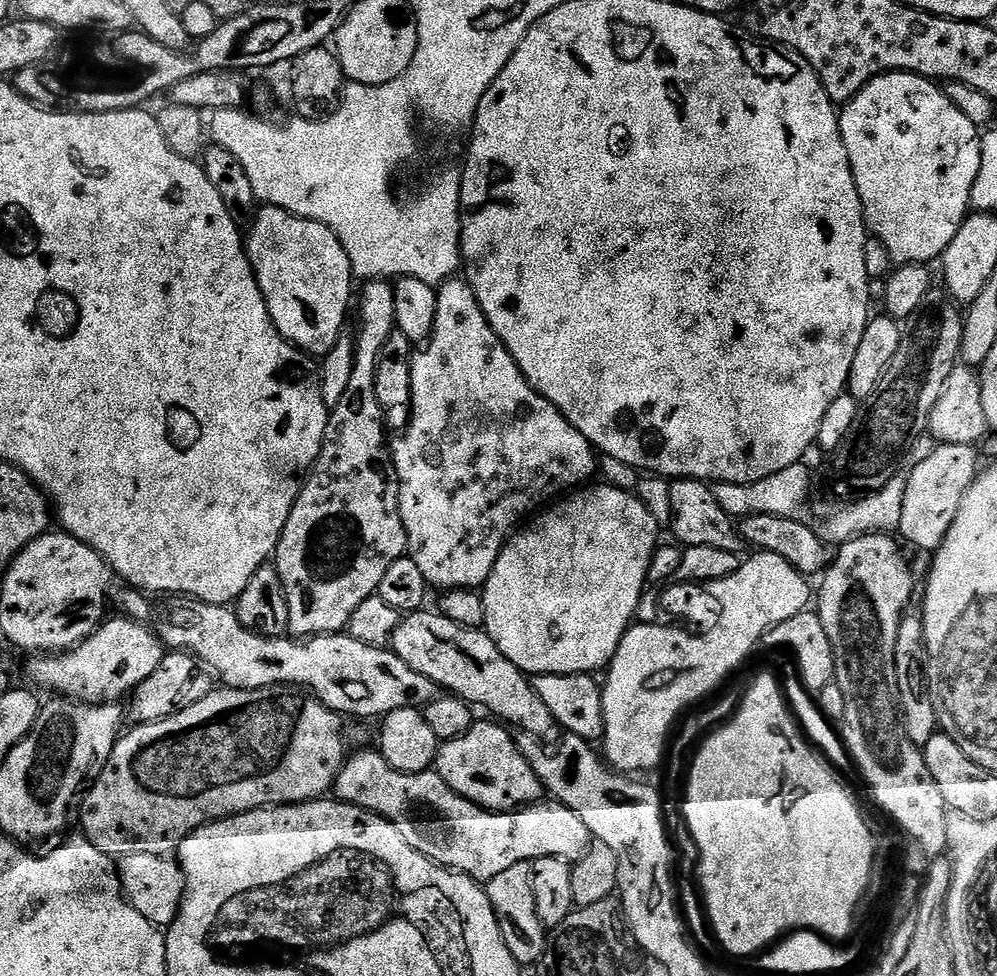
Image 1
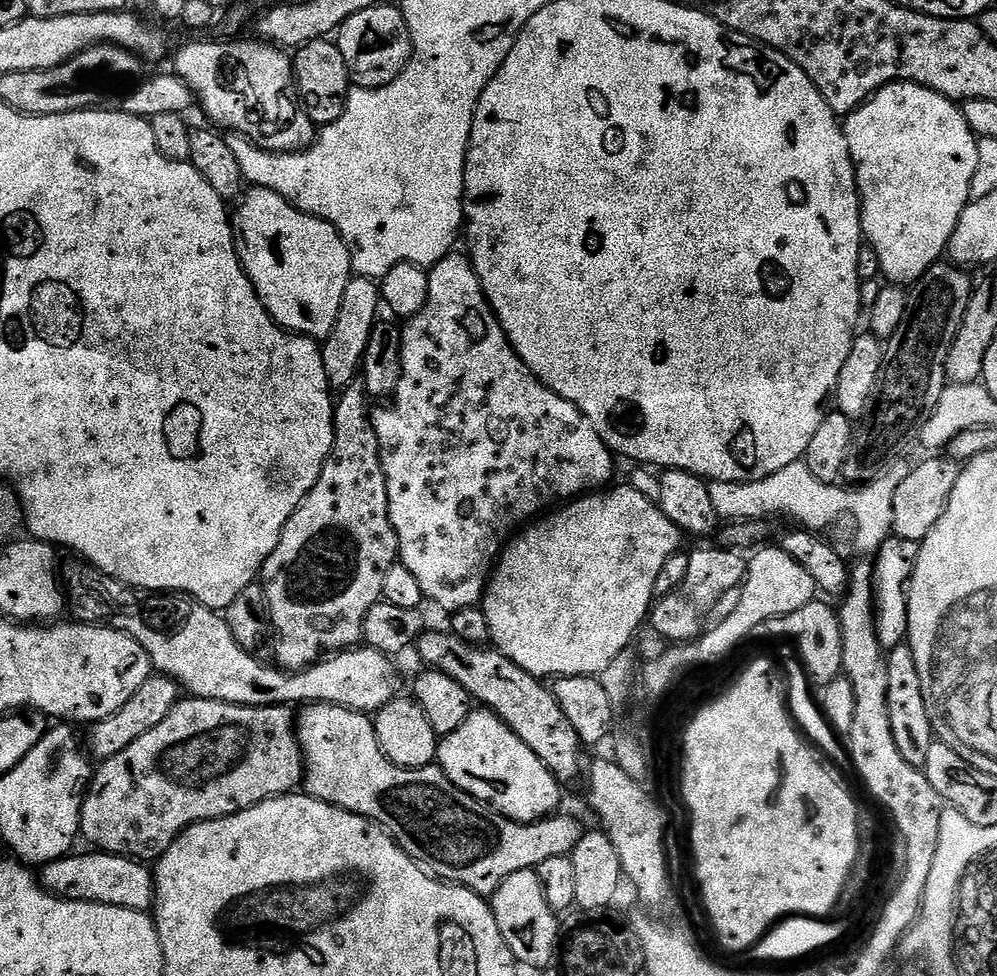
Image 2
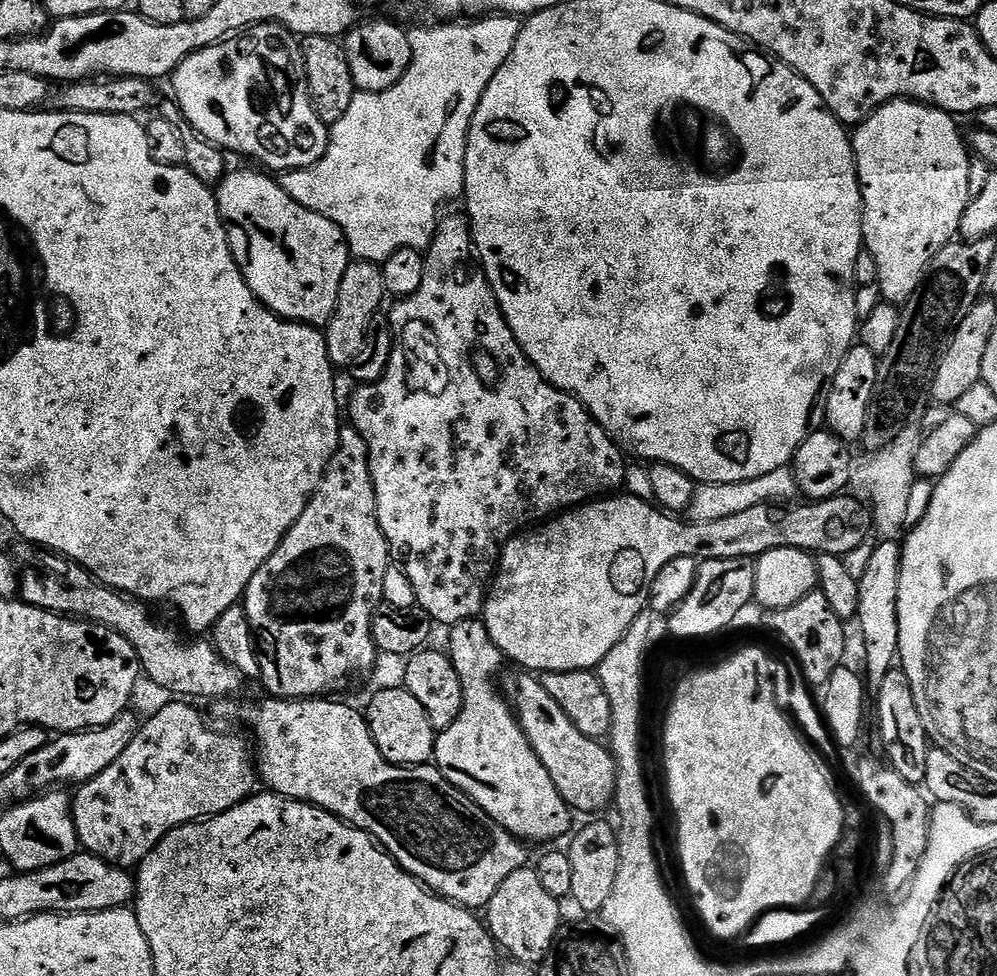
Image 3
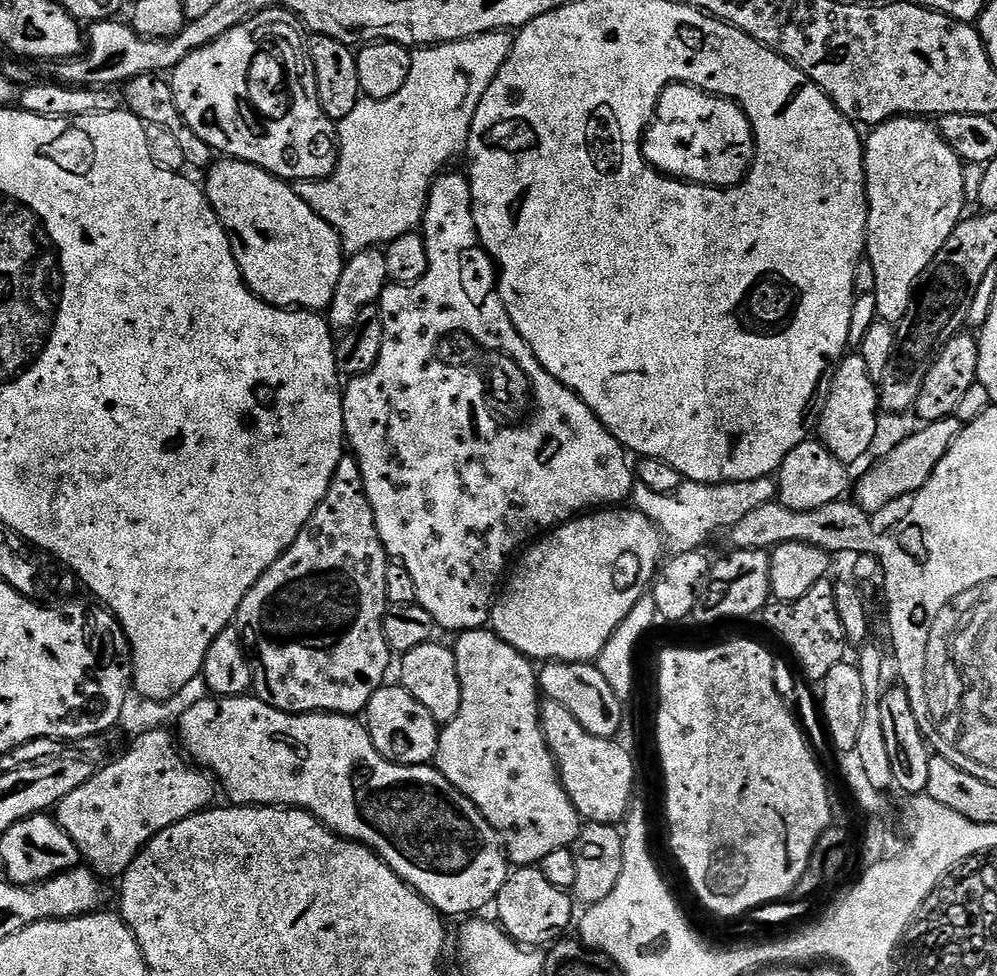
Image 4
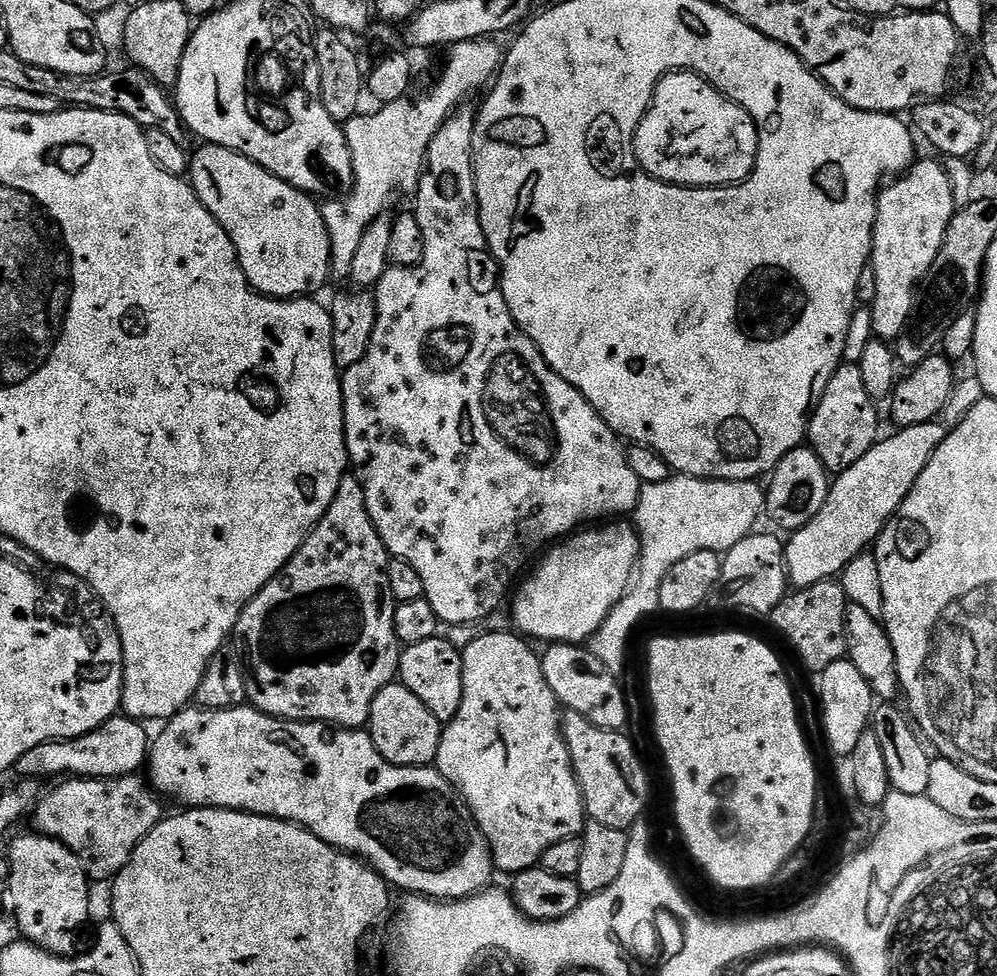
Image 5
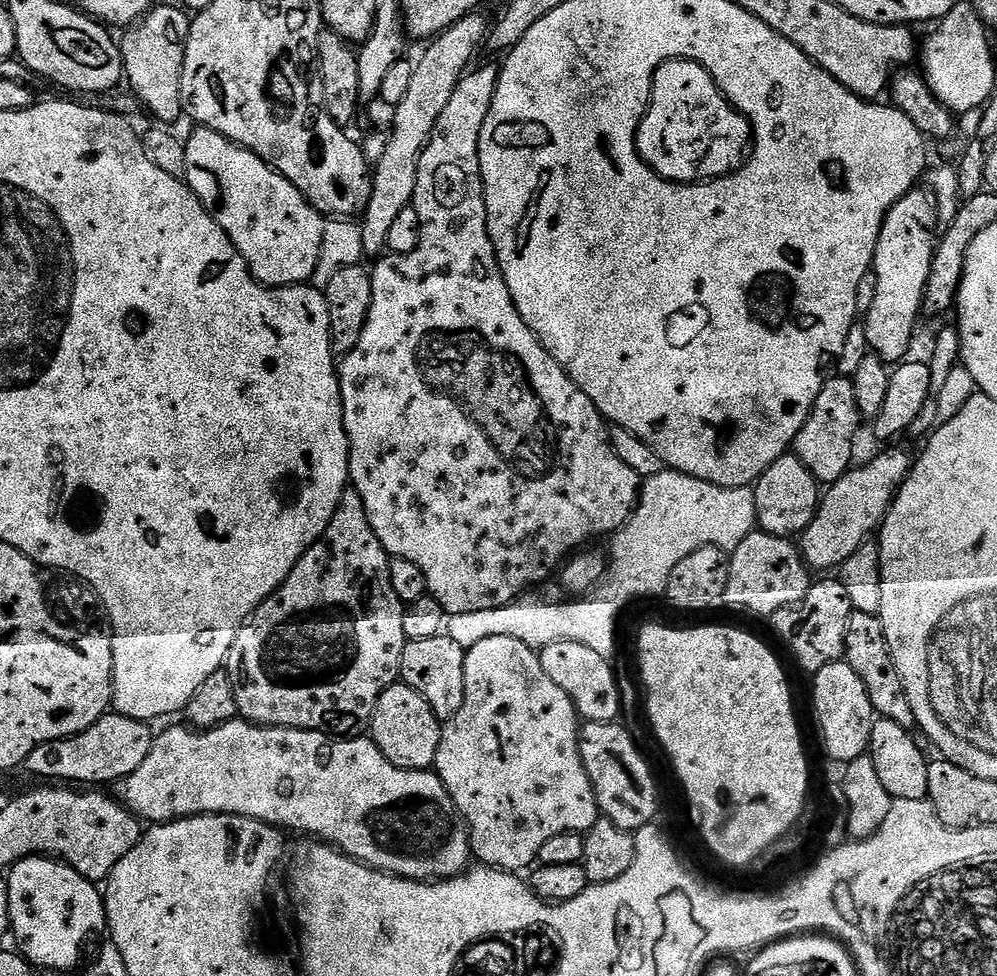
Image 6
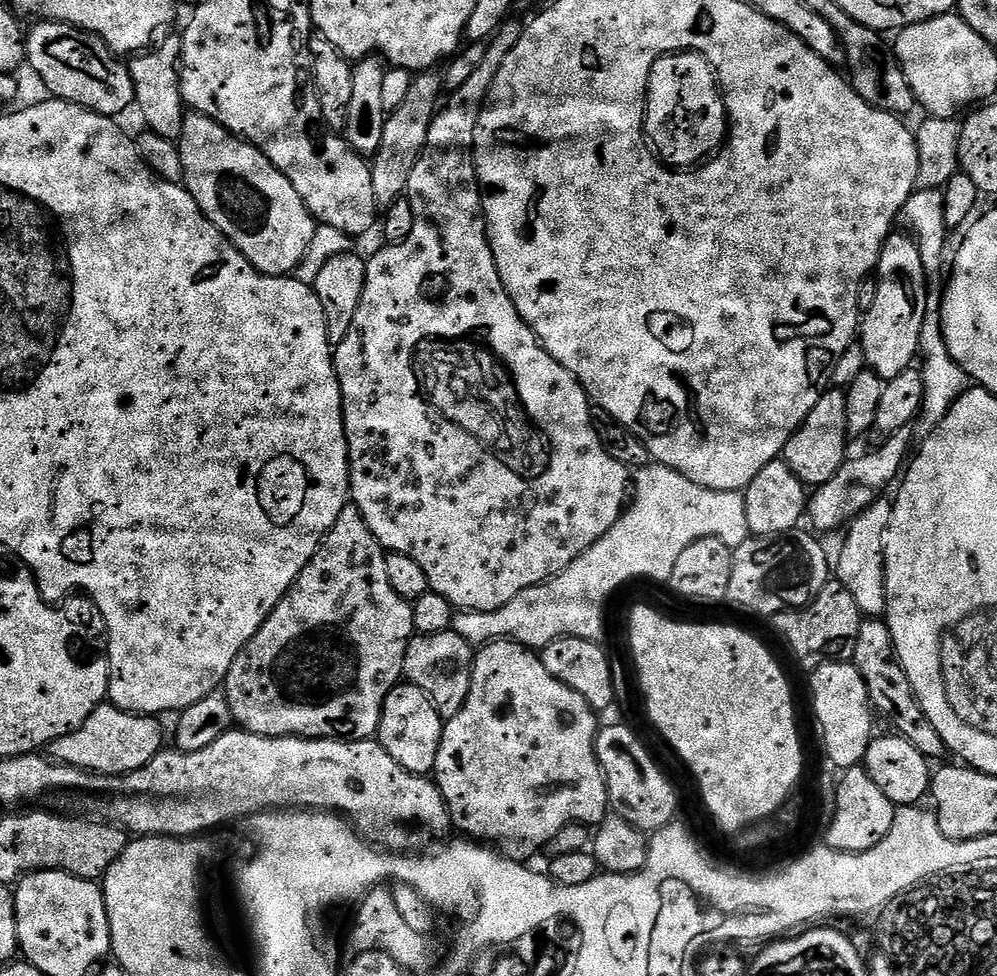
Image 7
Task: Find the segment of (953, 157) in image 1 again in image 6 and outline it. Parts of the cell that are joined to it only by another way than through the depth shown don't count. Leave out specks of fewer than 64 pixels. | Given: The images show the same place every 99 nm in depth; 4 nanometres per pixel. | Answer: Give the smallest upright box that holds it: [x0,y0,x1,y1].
[862,190,937,366]

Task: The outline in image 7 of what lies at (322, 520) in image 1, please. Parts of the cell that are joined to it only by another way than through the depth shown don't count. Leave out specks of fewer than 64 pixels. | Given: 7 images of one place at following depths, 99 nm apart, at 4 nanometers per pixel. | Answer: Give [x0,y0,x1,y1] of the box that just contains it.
[222,502,416,740]

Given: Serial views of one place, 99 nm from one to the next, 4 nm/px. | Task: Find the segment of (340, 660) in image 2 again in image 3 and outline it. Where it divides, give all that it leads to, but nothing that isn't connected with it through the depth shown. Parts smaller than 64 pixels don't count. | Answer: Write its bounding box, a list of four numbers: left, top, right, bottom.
[10,542,242,702]

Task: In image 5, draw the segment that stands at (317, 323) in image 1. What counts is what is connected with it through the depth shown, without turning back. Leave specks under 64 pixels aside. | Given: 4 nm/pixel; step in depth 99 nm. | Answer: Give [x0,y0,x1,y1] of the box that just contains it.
[187,143,332,298]

